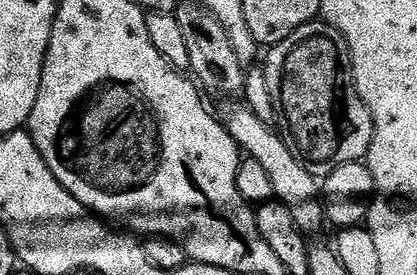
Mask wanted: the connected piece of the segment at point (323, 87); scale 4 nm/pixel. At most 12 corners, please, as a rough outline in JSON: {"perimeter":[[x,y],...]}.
{"perimeter":[[314,20],[266,54],[275,126],[318,176],[373,121],[349,45]]}

